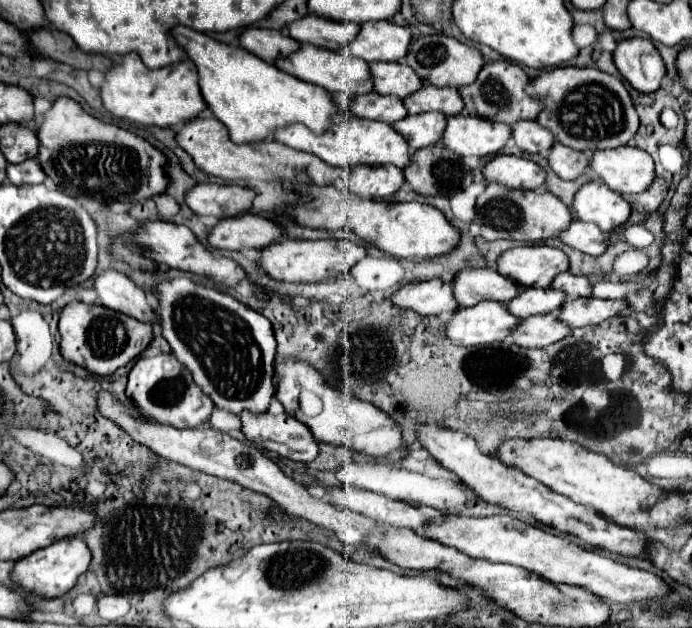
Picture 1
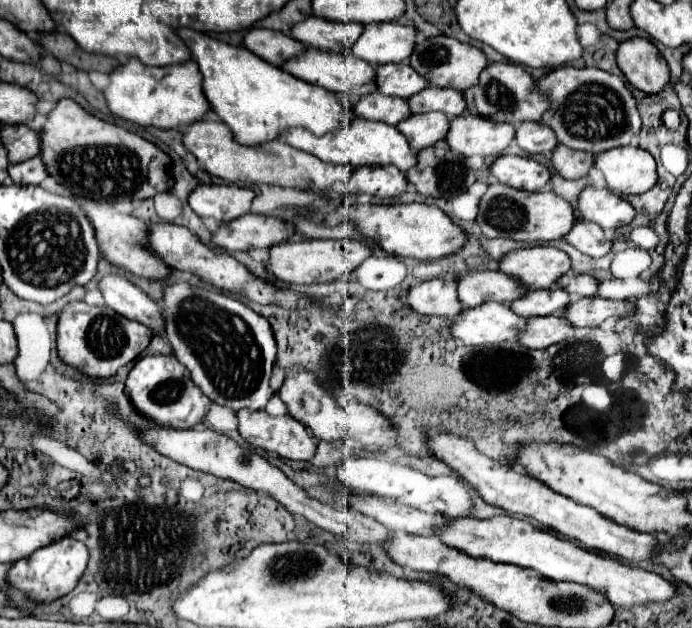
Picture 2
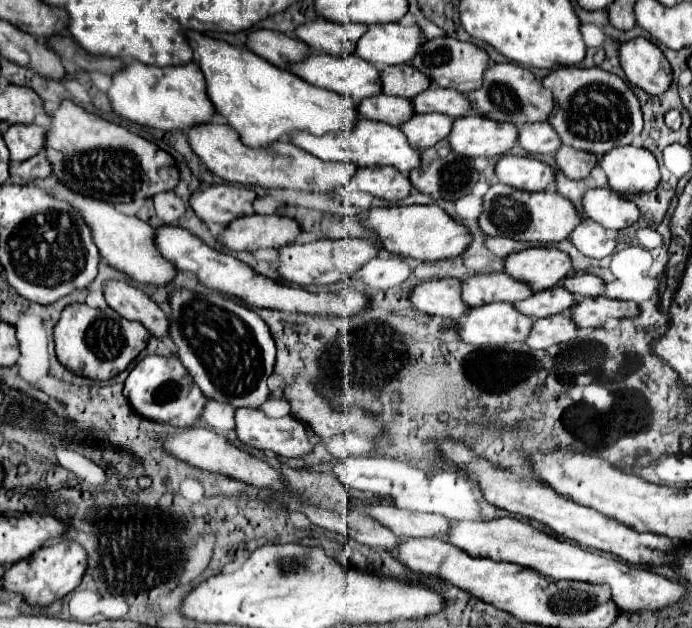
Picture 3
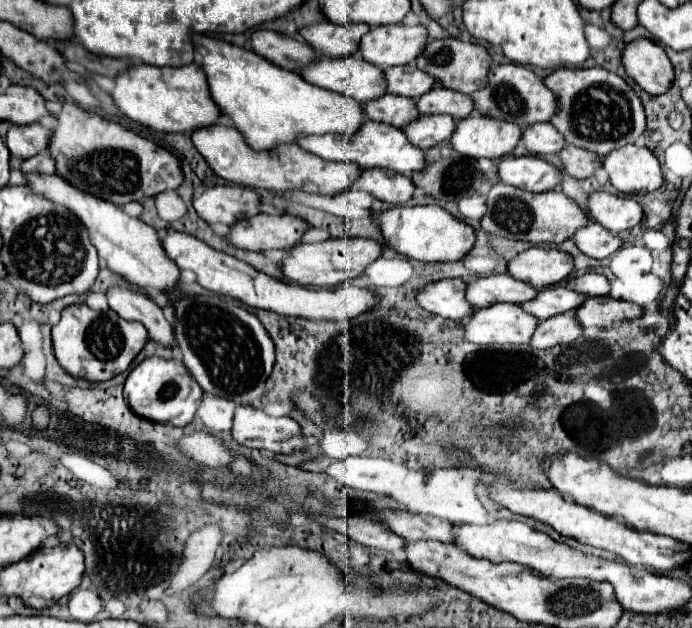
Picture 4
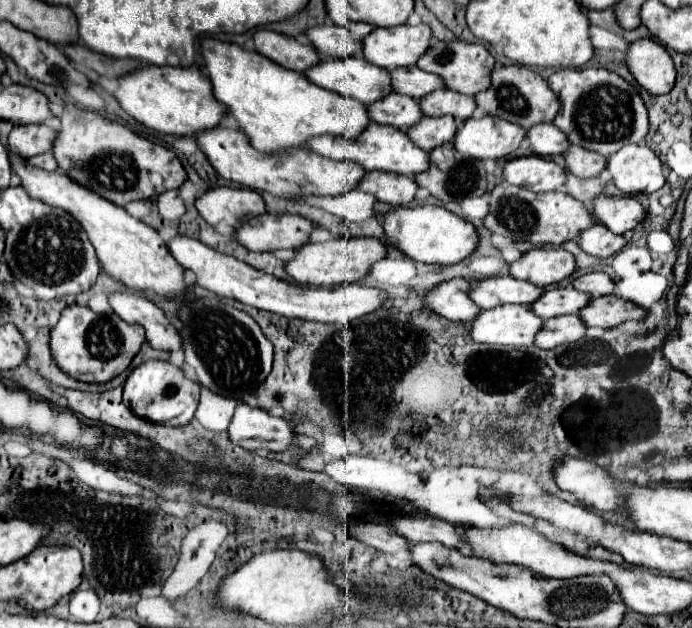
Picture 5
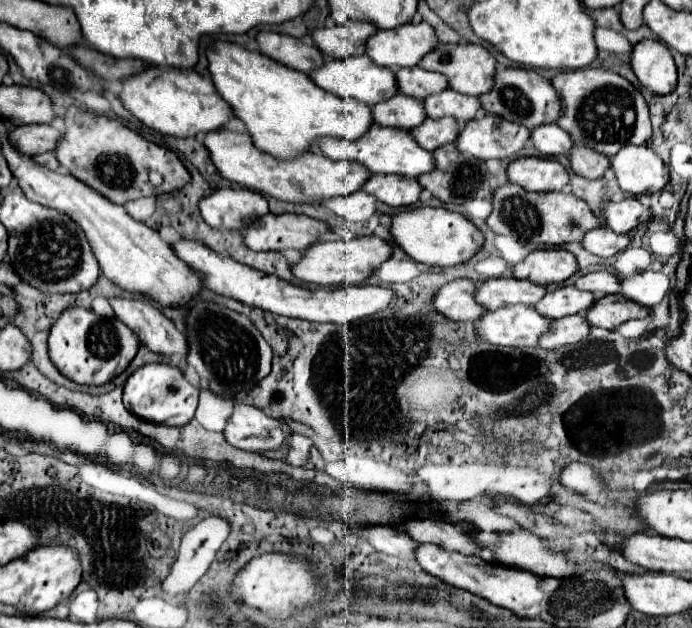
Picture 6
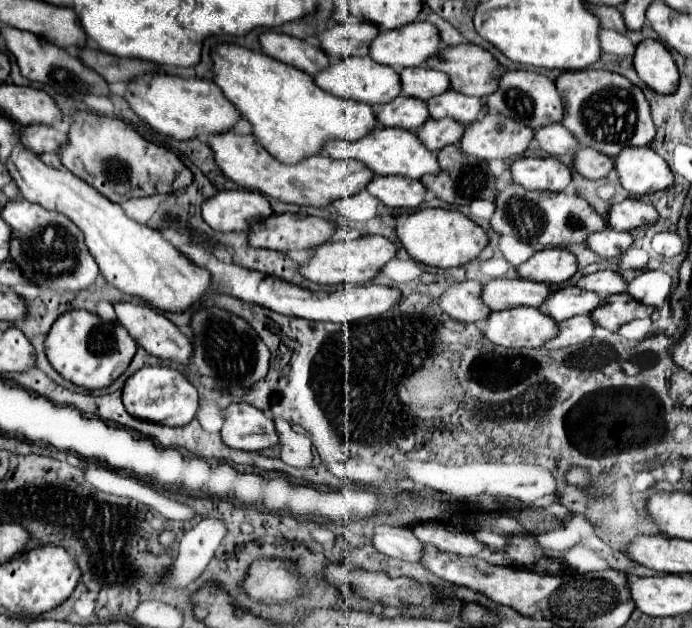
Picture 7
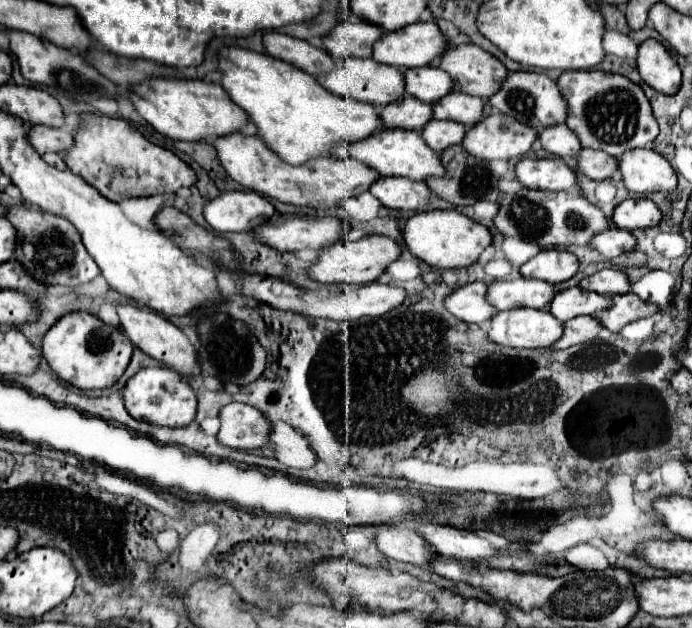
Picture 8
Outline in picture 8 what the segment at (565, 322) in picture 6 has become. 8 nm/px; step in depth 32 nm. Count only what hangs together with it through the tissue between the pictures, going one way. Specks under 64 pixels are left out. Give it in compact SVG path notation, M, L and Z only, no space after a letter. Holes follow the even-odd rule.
M578 316L572 318L564 324L564 334L562 338L552 346L552 348L568 348L574 344L586 344L598 338L598 332L604 326L600 326L600 320L596 320L594 316Z

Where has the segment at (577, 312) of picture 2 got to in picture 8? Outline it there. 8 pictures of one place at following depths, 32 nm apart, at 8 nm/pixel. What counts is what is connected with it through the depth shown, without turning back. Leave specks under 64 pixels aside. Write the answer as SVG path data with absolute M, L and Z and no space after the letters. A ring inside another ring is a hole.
M620 294L620 296L614 296L614 306L598 312L596 318L610 332L620 332L626 324L640 320L640 318L654 316L656 312L660 312L660 306L652 302L644 302L636 294Z

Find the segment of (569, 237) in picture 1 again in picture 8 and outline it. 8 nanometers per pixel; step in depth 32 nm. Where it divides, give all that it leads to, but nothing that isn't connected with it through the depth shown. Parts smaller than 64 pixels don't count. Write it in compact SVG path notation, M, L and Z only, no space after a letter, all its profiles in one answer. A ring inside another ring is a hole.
M610 228L606 232L600 232L592 238L590 242L592 248L596 248L604 258L612 260L618 258L622 254L628 254L636 248L636 238L628 232L628 230L618 230L618 228Z

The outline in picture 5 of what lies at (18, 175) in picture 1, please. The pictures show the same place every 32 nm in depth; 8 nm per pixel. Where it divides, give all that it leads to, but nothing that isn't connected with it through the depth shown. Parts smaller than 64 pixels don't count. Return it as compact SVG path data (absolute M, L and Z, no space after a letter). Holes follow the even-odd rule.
M44 152L44 154L32 156L32 158L28 160L28 164L32 164L32 166L38 166L38 168L44 168L44 170L48 170L48 172L54 172L54 170L58 170L56 158L52 156L52 152Z

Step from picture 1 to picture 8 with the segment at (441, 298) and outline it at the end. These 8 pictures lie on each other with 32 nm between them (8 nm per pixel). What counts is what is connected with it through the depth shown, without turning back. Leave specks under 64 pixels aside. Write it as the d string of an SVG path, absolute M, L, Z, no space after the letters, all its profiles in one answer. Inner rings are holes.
M484 282L456 286L452 294L446 298L444 306L456 318L464 322L474 322L474 324L486 324L498 312L496 308L486 304L486 284Z

